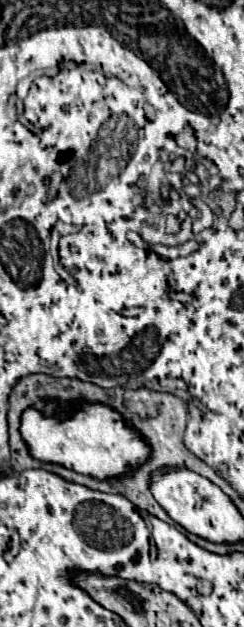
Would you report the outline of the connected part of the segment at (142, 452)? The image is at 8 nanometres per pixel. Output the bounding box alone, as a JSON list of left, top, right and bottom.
[21,402,151,480]

